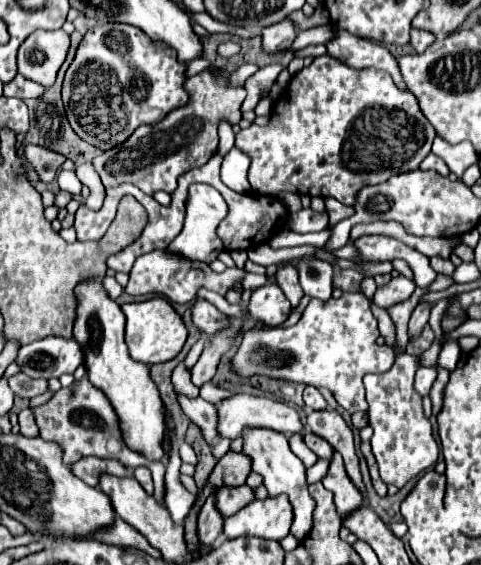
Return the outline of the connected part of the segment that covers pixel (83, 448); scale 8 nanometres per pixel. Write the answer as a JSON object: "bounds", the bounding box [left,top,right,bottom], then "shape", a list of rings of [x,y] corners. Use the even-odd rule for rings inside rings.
{"bounds":[33,378,165,504],"shape":[[[83,378],[81,382],[75,382],[69,388],[61,388],[59,392],[55,392],[55,396],[33,410],[37,426],[39,426],[39,436],[43,436],[43,440],[55,440],[63,446],[63,462],[67,466],[75,464],[79,458],[85,456],[99,456],[99,458],[115,458],[119,462],[123,462],[125,466],[137,468],[137,466],[147,466],[153,474],[153,482],[155,482],[155,500],[159,500],[159,504],[163,504],[163,476],[165,476],[165,464],[161,460],[149,460],[139,452],[133,452],[121,434],[121,426],[119,426],[119,418],[111,406],[111,402],[107,400],[107,396],[95,388],[87,378]]]}

